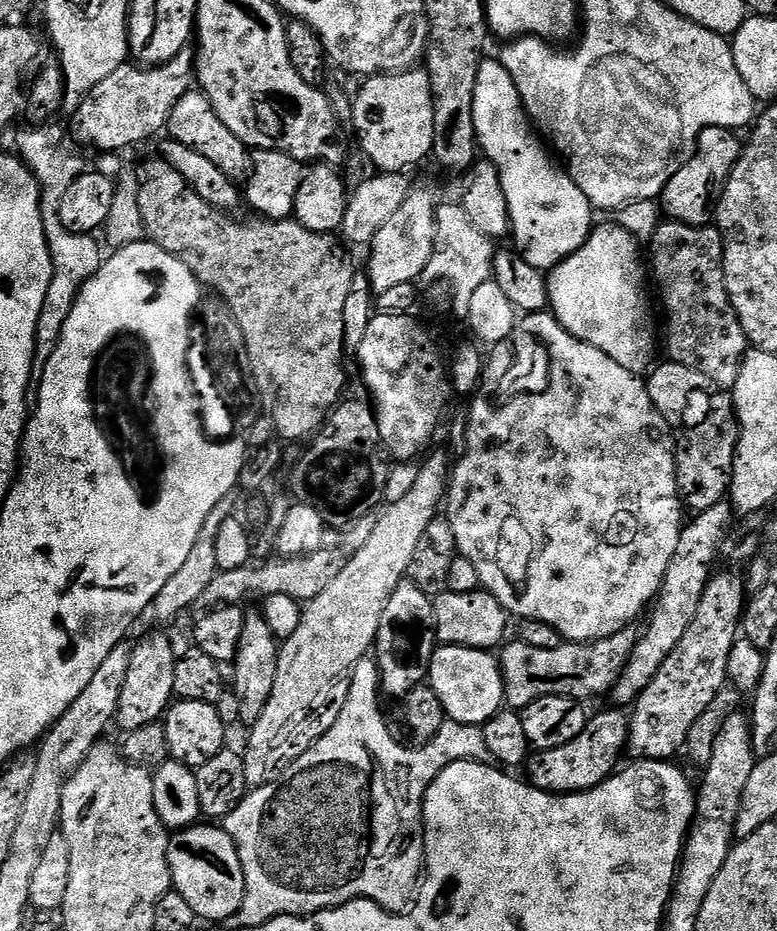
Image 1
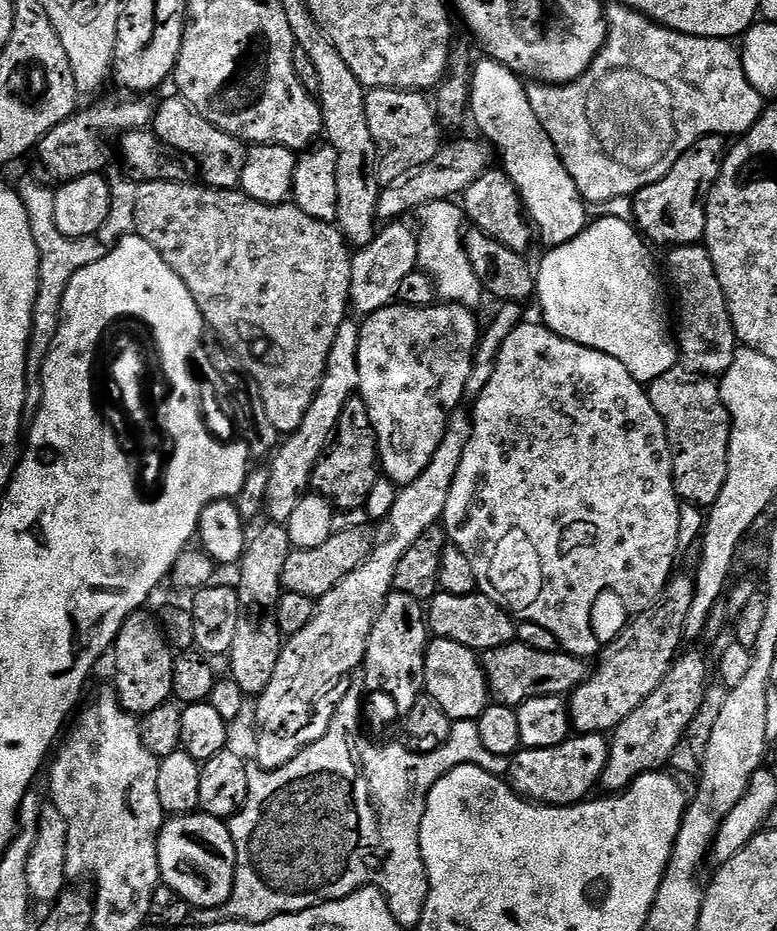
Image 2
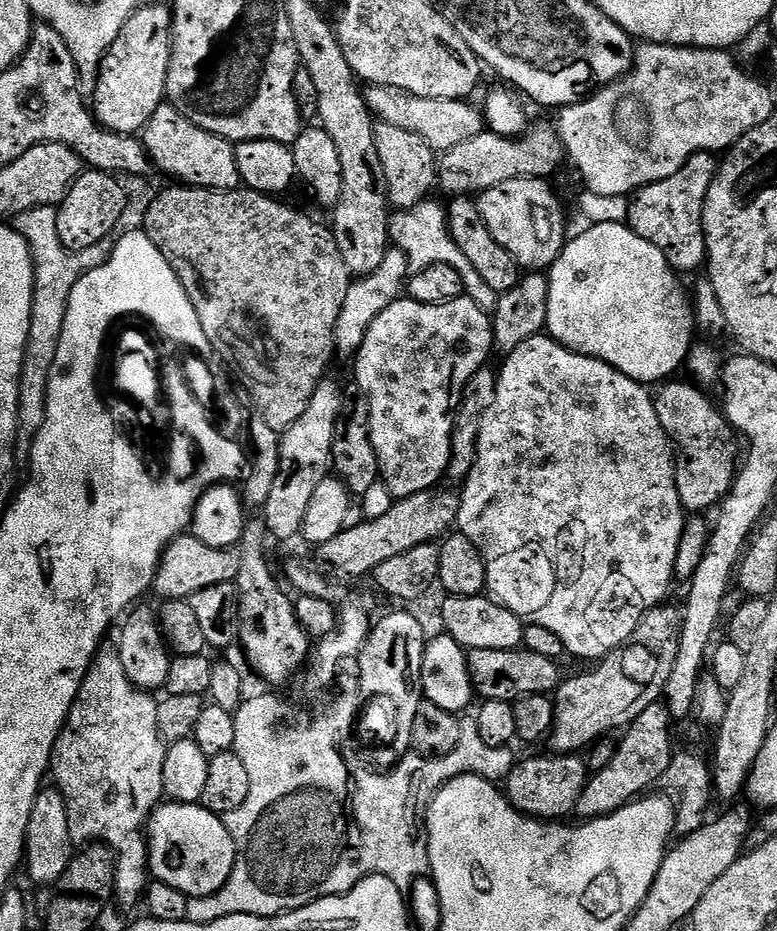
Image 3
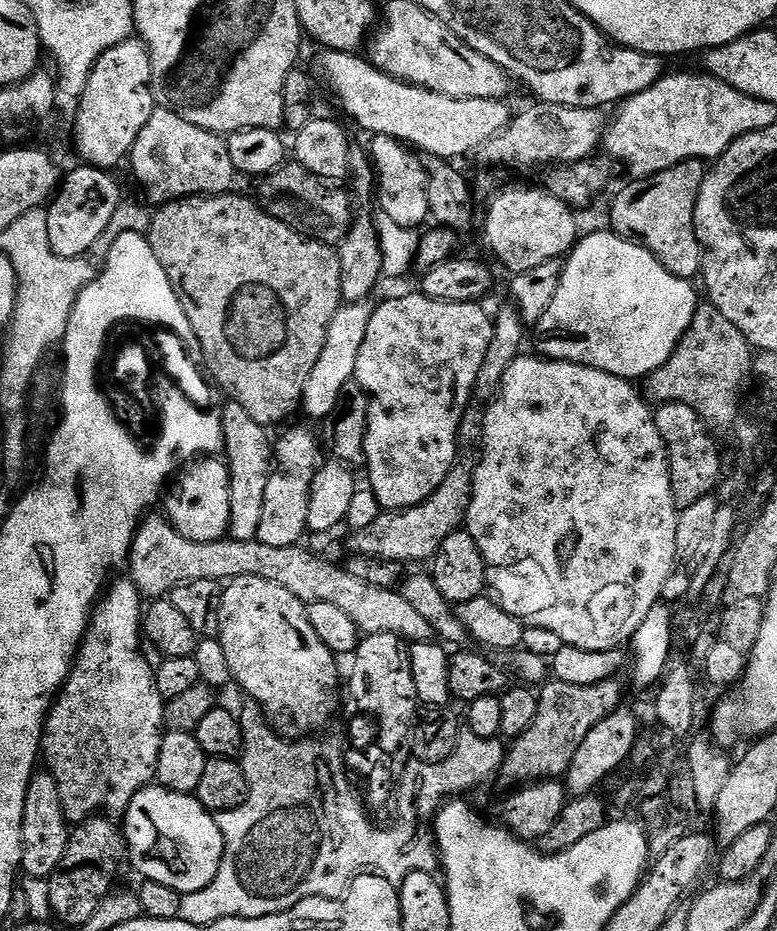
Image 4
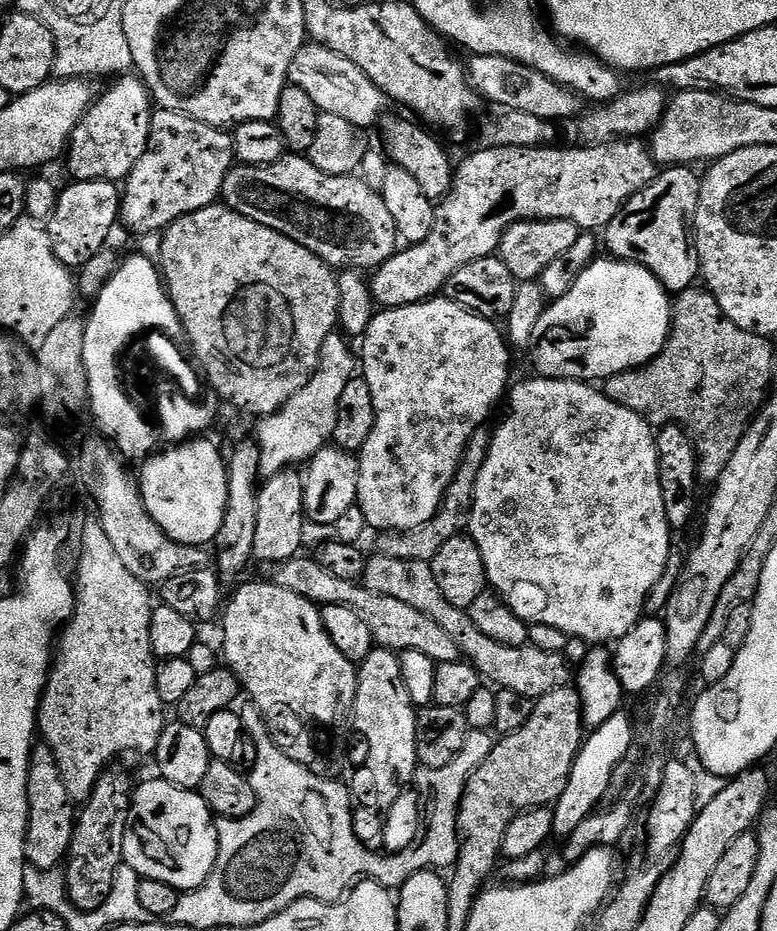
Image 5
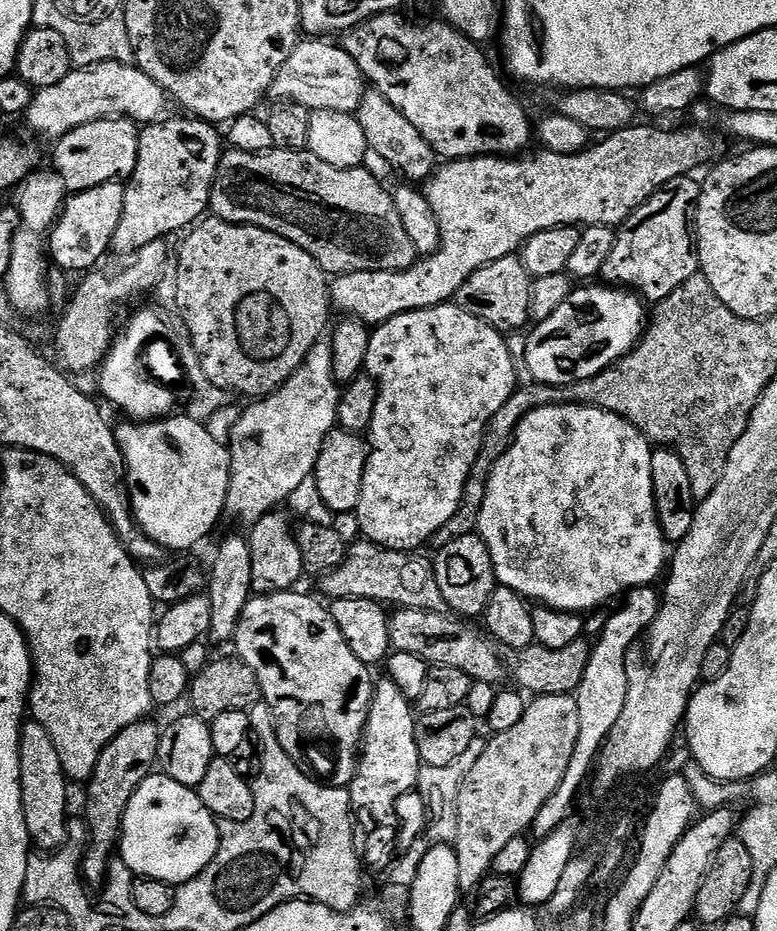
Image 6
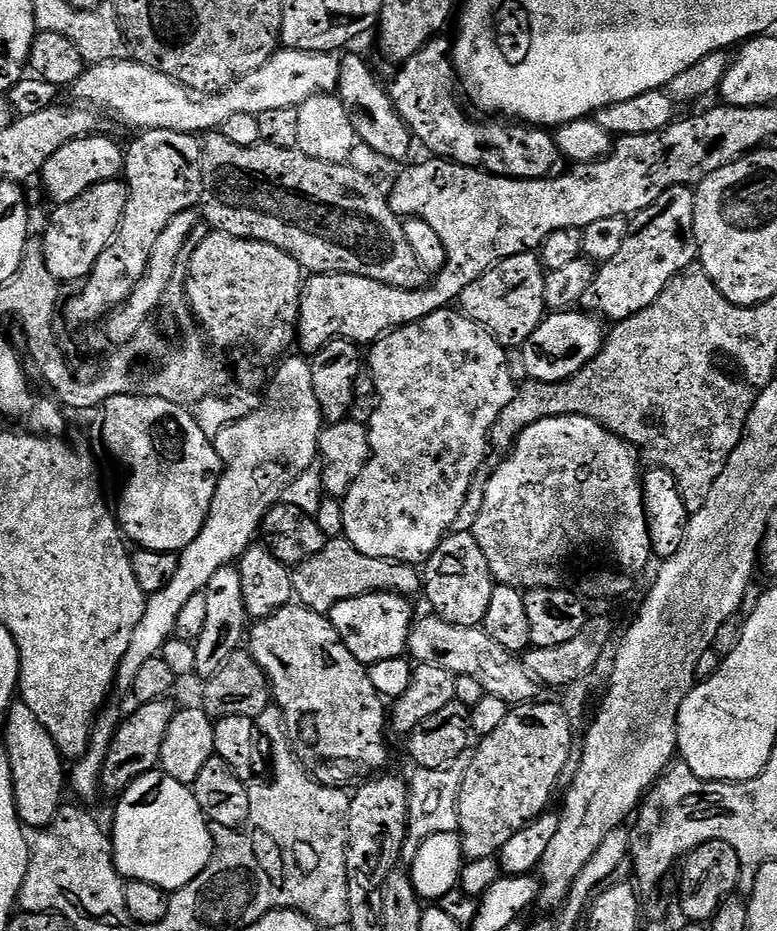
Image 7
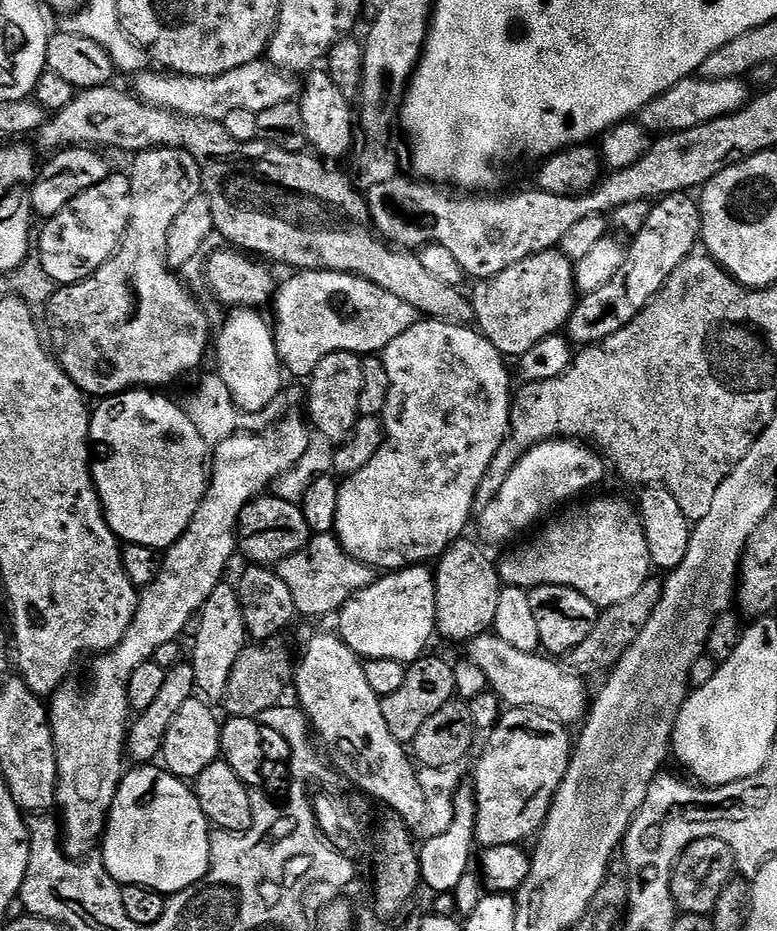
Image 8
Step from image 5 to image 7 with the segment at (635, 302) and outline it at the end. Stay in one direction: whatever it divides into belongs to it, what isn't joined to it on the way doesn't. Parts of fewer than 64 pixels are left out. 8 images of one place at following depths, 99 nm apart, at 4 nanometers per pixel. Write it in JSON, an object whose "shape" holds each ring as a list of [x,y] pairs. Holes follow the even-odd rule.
{"shape":[[[556,310],[545,315],[544,321],[524,343],[524,368],[527,379],[538,382],[562,382],[578,374],[597,354],[604,344],[606,328],[595,315],[583,310]]]}

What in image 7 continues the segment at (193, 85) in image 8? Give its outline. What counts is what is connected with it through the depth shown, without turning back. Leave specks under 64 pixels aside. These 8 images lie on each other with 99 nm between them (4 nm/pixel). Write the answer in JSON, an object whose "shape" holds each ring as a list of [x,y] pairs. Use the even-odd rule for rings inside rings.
{"shape":[[[281,47],[258,70],[250,70],[242,78],[233,82],[221,92],[195,92],[192,88],[182,86],[174,78],[140,63],[135,58],[107,60],[85,67],[83,74],[72,85],[73,101],[89,108],[95,108],[109,117],[117,116],[124,124],[135,130],[178,130],[193,134],[207,134],[223,129],[233,114],[250,114],[258,116],[266,110],[286,110],[299,106],[315,95],[335,93],[340,86],[340,56],[330,52],[303,52],[293,48]]]}

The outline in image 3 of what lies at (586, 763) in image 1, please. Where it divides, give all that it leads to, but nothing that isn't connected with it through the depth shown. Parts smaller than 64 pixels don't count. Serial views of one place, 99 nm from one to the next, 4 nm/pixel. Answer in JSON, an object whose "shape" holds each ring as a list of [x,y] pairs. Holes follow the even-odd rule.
{"shape":[[[578,754],[547,755],[513,763],[510,774],[504,779],[504,793],[512,807],[524,816],[552,822],[565,819],[575,811],[577,800],[587,784],[588,766]]]}

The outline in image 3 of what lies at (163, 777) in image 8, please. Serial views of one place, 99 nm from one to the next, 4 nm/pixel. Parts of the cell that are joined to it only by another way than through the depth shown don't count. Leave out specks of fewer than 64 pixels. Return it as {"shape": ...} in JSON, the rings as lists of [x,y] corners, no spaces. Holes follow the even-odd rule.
{"shape":[[[164,802],[153,808],[148,817],[146,839],[151,875],[189,898],[209,896],[222,890],[234,870],[236,843],[228,832],[227,823],[200,804]]]}

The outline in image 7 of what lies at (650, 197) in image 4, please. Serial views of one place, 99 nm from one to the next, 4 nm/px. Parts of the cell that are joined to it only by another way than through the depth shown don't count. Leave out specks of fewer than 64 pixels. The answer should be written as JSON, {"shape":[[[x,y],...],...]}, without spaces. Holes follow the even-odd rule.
{"shape":[[[679,184],[666,190],[658,202],[631,217],[631,231],[622,242],[622,251],[610,258],[610,262],[596,268],[594,282],[590,282],[590,290],[582,294],[579,307],[608,322],[619,322],[638,314],[638,310],[646,310],[646,306],[650,306],[650,302],[654,302],[654,298],[666,290],[674,277],[697,263],[695,201],[695,191],[687,184]]]}

